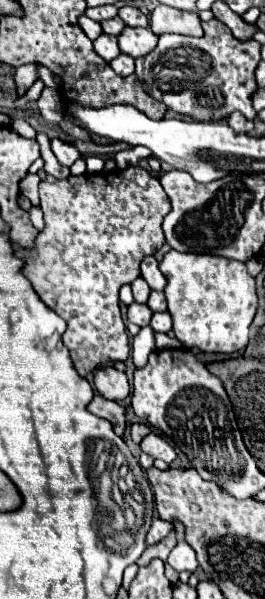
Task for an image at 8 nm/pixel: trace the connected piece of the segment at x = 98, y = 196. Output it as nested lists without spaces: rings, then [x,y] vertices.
[[[140,165],[116,173],[70,175],[64,181],[48,175],[40,181],[40,207],[44,211],[44,229],[34,239],[32,249],[16,247],[16,255],[24,259],[24,275],[30,279],[38,297],[68,323],[62,341],[70,349],[78,375],[86,377],[108,363],[126,361],[130,341],[120,313],[118,291],[124,283],[132,283],[140,275],[140,261],[146,255],[154,255],[166,243],[162,219],[170,211],[170,201],[160,181]]]

